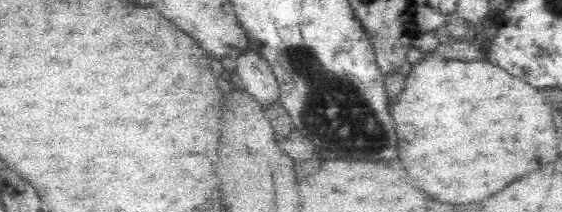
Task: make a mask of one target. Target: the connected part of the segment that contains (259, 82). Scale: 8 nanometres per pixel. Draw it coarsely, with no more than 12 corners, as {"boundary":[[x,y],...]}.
{"boundary":[[247,47],[236,73],[261,105],[279,100],[269,61]]}

